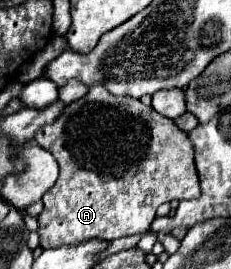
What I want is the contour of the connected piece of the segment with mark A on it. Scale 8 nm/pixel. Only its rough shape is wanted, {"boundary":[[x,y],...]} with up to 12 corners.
{"boundary":[[101,84],[35,134],[41,248],[201,194],[187,132]]}

